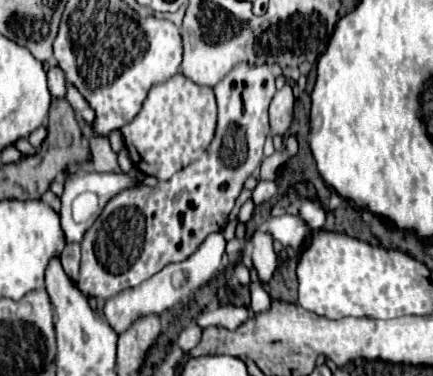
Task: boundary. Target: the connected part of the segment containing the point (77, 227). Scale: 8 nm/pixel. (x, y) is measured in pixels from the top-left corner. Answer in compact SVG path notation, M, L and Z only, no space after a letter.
M136 168L126 172L126 174L98 174L98 172L76 172L74 176L66 178L64 184L64 194L62 194L62 210L60 210L60 220L62 220L62 230L64 230L64 238L66 244L72 242L82 242L84 234L88 232L90 224L94 224L94 220L98 220L102 208L122 190L136 186Z

